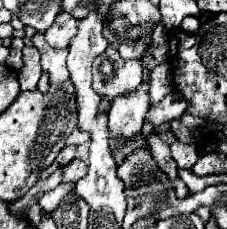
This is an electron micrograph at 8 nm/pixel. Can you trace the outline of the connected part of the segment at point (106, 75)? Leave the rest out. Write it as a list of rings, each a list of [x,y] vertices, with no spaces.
[[[109,45],[93,63],[93,89],[101,97],[121,97],[141,85],[141,61],[125,61]]]

